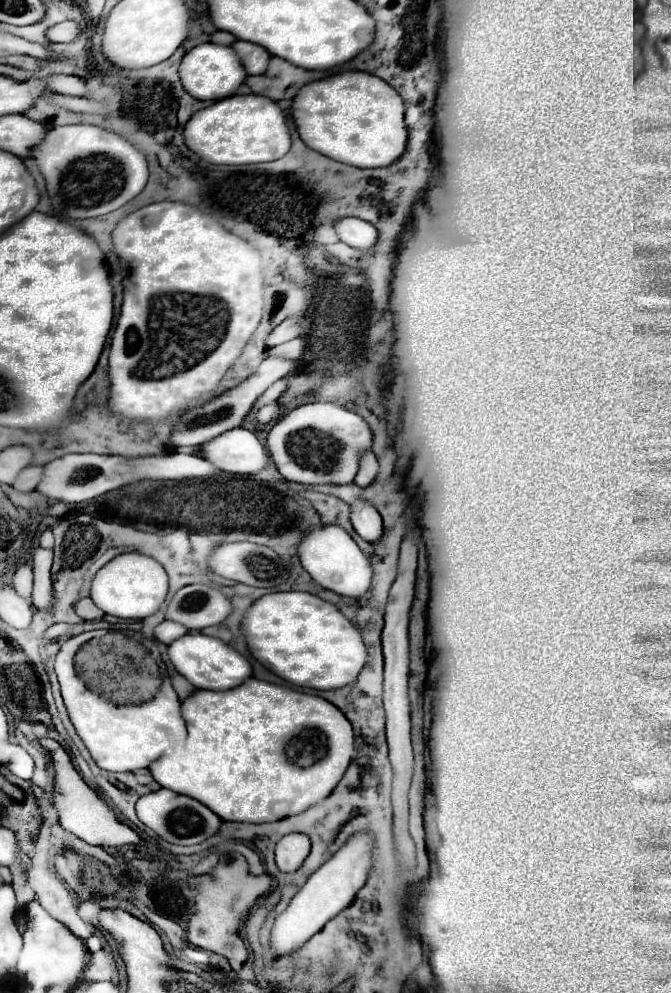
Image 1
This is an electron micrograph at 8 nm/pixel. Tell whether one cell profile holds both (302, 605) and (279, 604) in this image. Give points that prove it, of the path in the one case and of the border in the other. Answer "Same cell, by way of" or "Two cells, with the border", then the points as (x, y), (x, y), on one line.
Same cell, by way of (290, 606)

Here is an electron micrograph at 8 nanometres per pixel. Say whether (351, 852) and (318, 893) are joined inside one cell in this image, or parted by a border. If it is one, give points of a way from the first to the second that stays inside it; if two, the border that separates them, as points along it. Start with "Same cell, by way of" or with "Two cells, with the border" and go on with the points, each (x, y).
Same cell, by way of (341, 875)

